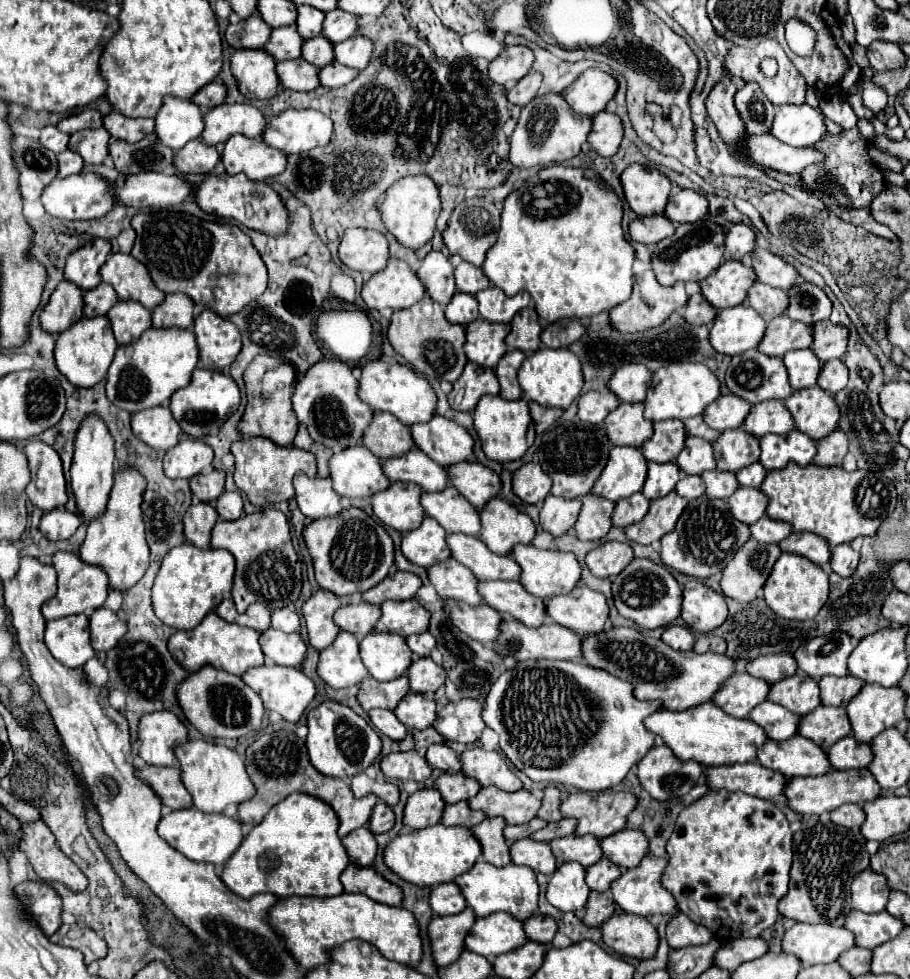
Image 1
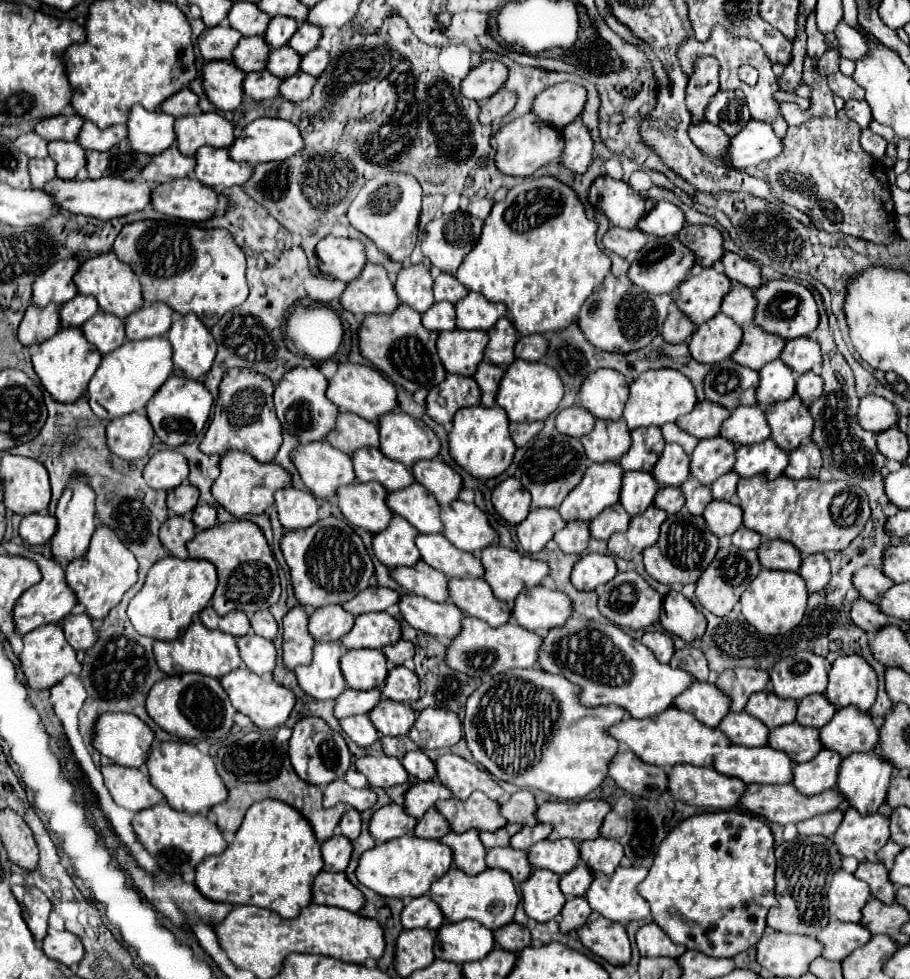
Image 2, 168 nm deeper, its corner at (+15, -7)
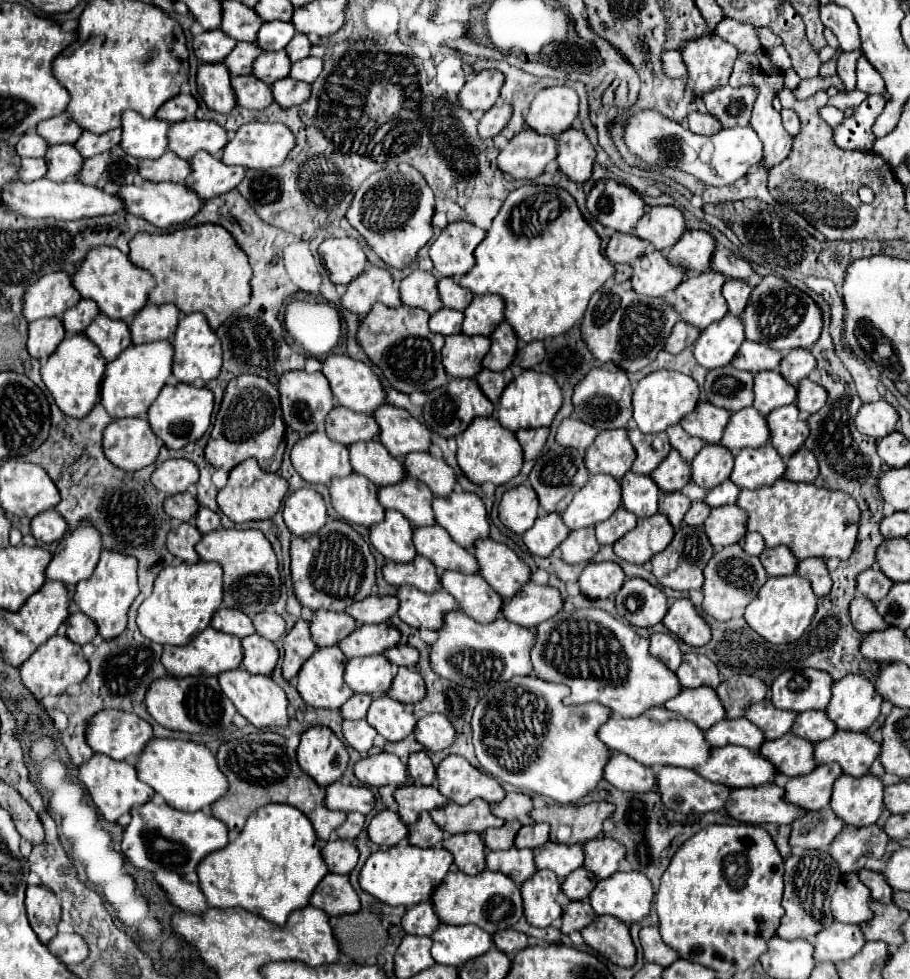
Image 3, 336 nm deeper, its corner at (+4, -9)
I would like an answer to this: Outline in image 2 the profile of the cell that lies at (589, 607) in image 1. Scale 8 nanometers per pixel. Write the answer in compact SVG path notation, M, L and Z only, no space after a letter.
M542 585L522 591L512 607L512 617L528 631L544 633L548 627L560 627L572 613L568 595Z

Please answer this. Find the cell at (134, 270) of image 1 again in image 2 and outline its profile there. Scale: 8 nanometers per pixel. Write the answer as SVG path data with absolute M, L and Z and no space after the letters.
M112 251L84 261L74 275L74 285L80 295L92 295L102 311L118 315L120 319L126 319L132 311L138 311L144 305L138 275L128 265L120 263Z

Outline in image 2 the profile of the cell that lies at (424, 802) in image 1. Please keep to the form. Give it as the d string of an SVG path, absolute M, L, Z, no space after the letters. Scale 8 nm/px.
M394 803L376 809L368 823L368 831L378 843L408 835L414 831L414 827L416 827L416 821L410 815L404 815L404 807Z

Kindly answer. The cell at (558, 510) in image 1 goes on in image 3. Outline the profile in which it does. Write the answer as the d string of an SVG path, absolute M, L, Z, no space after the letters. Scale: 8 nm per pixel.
M547 513L537 517L535 525L531 529L527 529L521 539L527 545L527 549L533 555L539 557L549 557L551 551L569 535L567 525L563 523L561 515L557 513Z

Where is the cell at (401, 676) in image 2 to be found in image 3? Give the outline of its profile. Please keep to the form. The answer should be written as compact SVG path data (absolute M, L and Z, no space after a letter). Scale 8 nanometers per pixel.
M399 669L387 695L399 703L413 705L413 703L419 703L427 695L427 687L417 669Z

